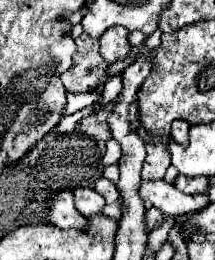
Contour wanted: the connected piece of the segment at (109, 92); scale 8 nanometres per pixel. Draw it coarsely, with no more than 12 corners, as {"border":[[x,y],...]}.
{"border":[[113,75],[105,89],[105,101],[113,101],[121,93],[122,75]]}

